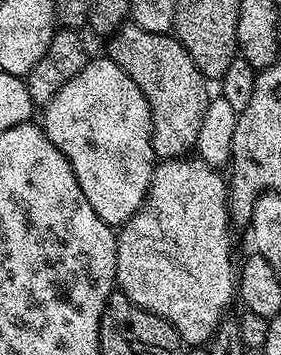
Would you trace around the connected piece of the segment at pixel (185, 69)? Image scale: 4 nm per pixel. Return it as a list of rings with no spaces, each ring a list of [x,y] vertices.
[[[127,22],[119,31],[115,31],[113,35],[109,36],[108,43],[110,43],[110,51],[108,51],[109,58],[114,59],[116,65],[120,65],[120,69],[124,69],[124,73],[128,73],[128,77],[132,77],[132,81],[136,81],[136,85],[140,85],[140,89],[148,101],[148,109],[152,117],[152,149],[155,156],[159,160],[180,159],[189,156],[194,151],[194,146],[196,145],[196,133],[200,133],[200,121],[204,121],[204,109],[208,102],[208,94],[206,95],[206,86],[208,86],[208,83],[204,76],[196,69],[192,57],[188,57],[188,53],[184,49],[182,42],[173,34],[161,35],[160,33],[148,33],[144,29],[137,27],[136,24]]]

